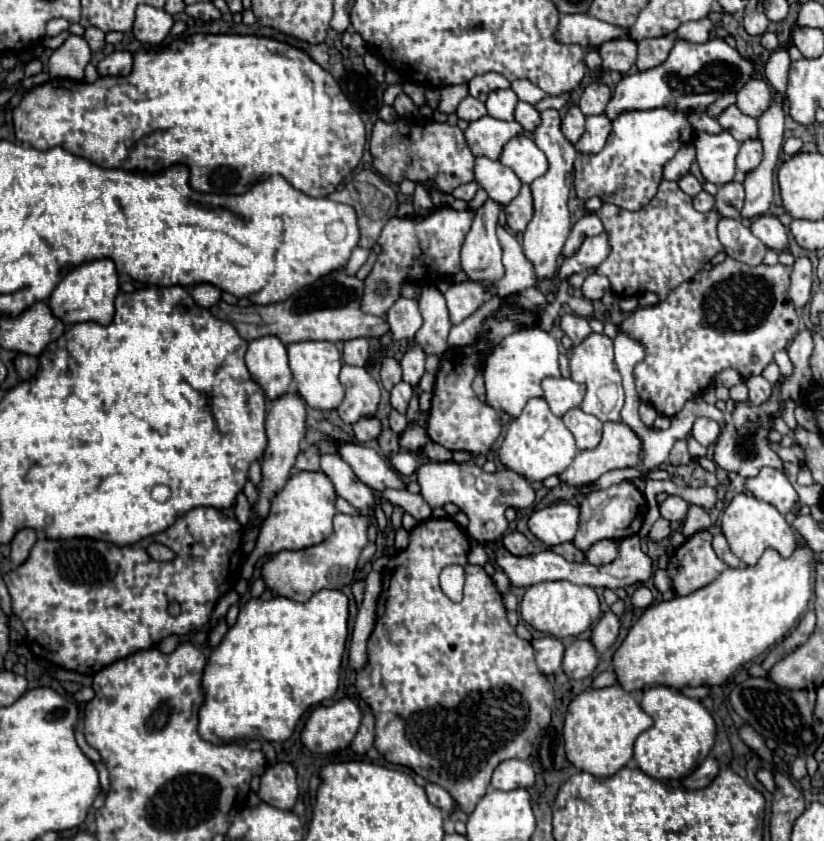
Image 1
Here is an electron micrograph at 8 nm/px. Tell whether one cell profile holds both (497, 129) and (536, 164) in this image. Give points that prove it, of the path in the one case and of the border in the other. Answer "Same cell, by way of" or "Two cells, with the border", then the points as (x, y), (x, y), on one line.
Two cells, with the border (499, 160), (500, 154), (502, 153), (504, 146), (512, 138), (514, 138), (514, 136), (518, 136), (518, 134), (524, 133)

